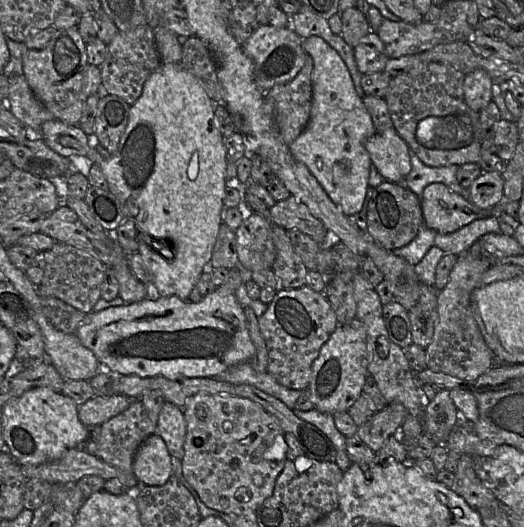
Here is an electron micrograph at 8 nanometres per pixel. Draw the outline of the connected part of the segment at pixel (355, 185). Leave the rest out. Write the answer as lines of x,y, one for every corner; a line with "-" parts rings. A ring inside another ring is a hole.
318,36
303,39
302,47
314,64
311,115
305,130
289,145
289,149
295,159
306,165
343,213
353,216
367,201
372,161
365,143
377,130
339,53

